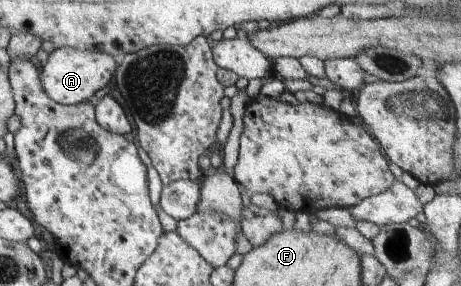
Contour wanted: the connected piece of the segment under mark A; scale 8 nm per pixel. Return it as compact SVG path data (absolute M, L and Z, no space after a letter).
M59 48L50 54L46 65L40 67L42 73L39 74L39 79L42 89L52 101L62 105L79 105L93 100L96 92L110 83L112 75L117 71L118 62L112 55L102 52Z

